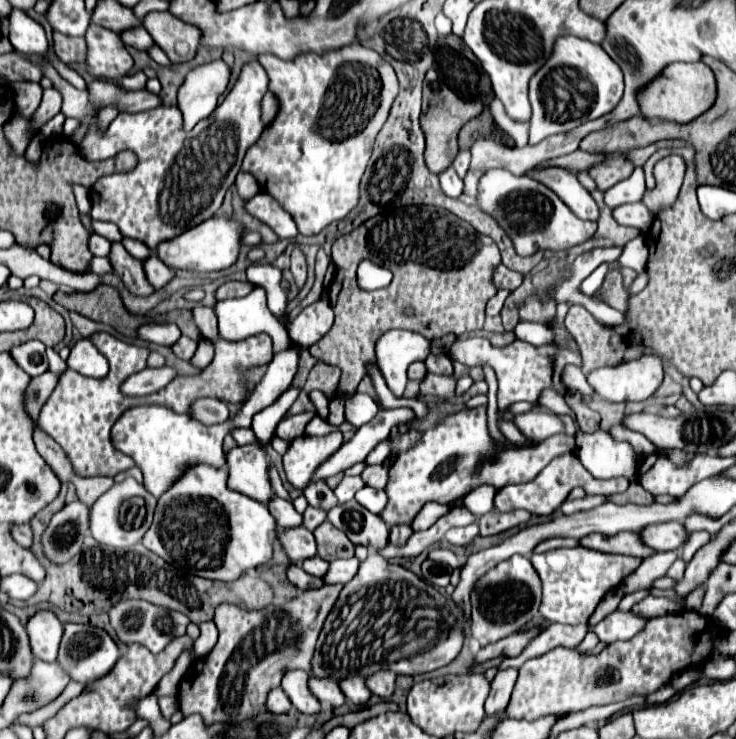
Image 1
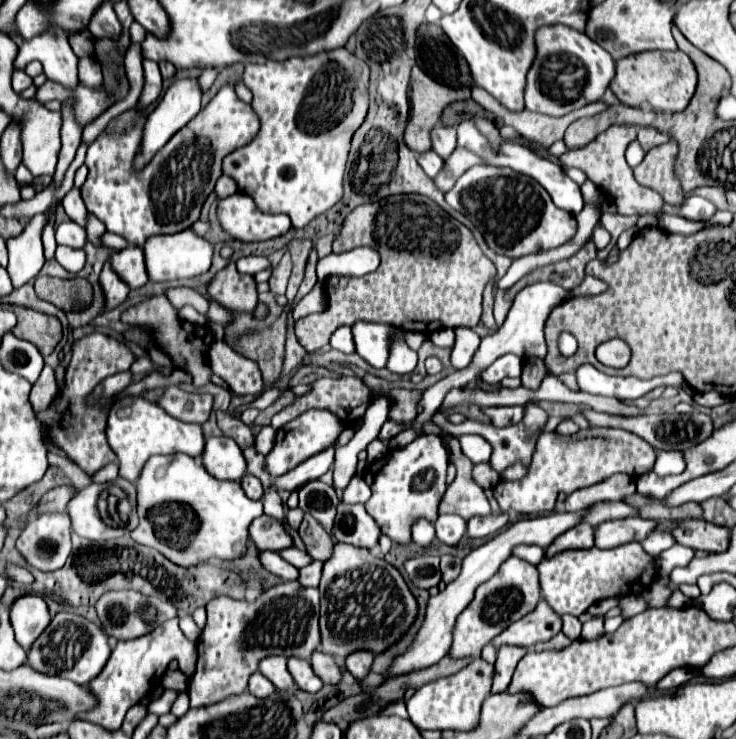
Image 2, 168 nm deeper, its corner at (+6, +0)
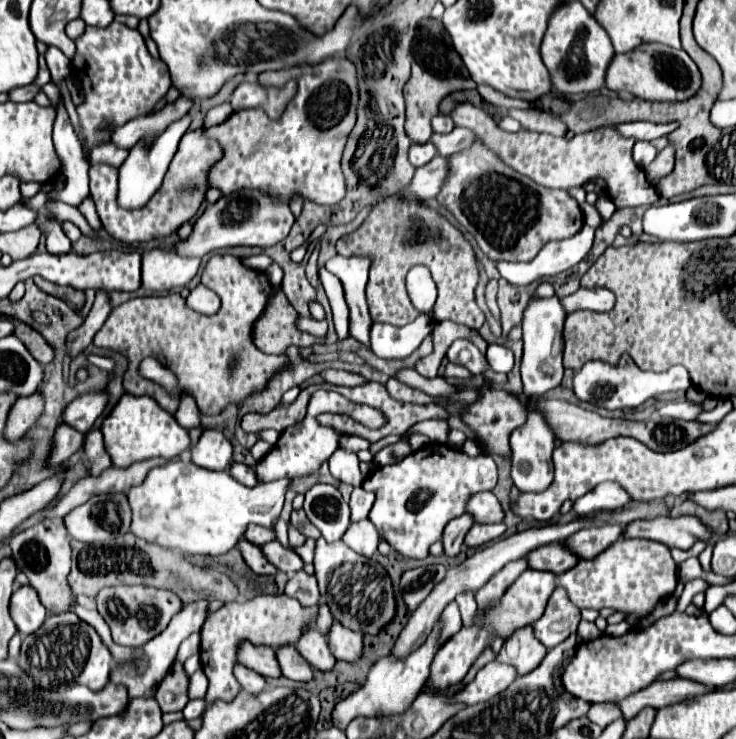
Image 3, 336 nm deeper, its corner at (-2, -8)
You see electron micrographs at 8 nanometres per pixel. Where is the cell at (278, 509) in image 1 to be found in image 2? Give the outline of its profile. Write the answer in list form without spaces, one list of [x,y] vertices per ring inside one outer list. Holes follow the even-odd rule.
[[[248,474],[248,476],[242,478],[240,484],[242,484],[246,496],[250,496],[252,500],[262,500],[264,498],[264,490],[262,490],[262,484],[260,484],[258,478],[254,478],[254,476]]]

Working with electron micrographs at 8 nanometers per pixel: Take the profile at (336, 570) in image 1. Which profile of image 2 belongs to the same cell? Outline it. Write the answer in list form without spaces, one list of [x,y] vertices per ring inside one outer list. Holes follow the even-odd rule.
[[[314,560],[310,566],[300,568],[300,580],[298,580],[298,582],[300,582],[302,586],[318,588],[318,586],[320,586],[320,572],[322,572],[322,566],[324,566],[322,560]]]

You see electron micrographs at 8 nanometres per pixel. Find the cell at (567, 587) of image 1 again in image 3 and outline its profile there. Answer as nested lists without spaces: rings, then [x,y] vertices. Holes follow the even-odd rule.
[[[632,538],[616,540],[612,548],[606,548],[592,560],[580,560],[574,568],[558,576],[558,584],[566,588],[570,600],[578,608],[612,608],[644,618],[664,596],[674,594],[678,584],[678,570],[668,546],[656,544],[654,540]]]

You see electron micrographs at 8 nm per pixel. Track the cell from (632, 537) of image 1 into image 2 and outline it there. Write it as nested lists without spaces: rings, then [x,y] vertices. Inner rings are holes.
[[[584,522],[578,524],[576,528],[570,528],[568,532],[564,532],[562,536],[558,536],[552,546],[546,548],[546,556],[554,556],[556,552],[564,552],[564,550],[572,550],[572,548],[592,548],[594,546],[594,526]]]

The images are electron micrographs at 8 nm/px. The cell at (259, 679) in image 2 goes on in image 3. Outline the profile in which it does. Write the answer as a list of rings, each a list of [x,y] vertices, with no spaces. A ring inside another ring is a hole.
[[[236,664],[236,680],[240,680],[240,686],[250,694],[260,694],[266,686],[266,680],[258,672],[252,672],[242,664]]]

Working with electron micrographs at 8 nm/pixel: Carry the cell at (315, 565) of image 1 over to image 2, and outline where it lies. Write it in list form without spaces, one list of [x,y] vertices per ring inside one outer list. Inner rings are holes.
[[[296,546],[282,550],[280,556],[282,556],[286,562],[290,562],[292,566],[296,566],[296,568],[304,568],[304,564],[312,564],[312,558],[310,558],[304,550],[300,550],[300,548],[296,548]]]

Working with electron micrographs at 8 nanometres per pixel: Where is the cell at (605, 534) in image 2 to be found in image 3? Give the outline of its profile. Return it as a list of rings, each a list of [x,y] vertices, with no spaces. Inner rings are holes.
[[[592,524],[576,532],[576,536],[568,536],[562,544],[568,544],[568,548],[572,548],[580,558],[594,558],[616,542],[622,536],[622,530],[620,524]]]

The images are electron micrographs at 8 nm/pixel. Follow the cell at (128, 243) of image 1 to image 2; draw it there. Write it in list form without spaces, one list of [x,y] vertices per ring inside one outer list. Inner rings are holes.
[[[106,232],[104,238],[102,238],[102,242],[108,244],[108,248],[112,248],[112,250],[116,250],[116,252],[120,252],[120,250],[124,250],[124,248],[128,246],[128,242],[126,242],[124,238],[120,238],[120,236],[112,234],[112,232]]]

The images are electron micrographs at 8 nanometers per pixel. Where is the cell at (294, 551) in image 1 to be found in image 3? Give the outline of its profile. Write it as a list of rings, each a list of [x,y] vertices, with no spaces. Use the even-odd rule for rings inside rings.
[[[248,524],[248,528],[244,530],[244,538],[246,538],[248,542],[252,542],[252,544],[260,546],[260,544],[264,544],[264,542],[274,540],[276,536],[274,536],[274,532],[272,532],[272,530],[268,530],[268,528],[264,528],[264,526]]]

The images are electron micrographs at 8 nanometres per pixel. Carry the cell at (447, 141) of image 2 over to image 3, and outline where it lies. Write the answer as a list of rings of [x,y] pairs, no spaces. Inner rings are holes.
[[[436,114],[432,118],[432,128],[434,128],[434,132],[450,132],[454,128],[454,122],[446,114]]]

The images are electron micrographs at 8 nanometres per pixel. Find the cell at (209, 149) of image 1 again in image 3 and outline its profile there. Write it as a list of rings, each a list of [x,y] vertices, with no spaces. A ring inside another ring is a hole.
[[[200,128],[194,132],[186,132],[182,136],[178,152],[174,154],[174,160],[170,162],[170,168],[166,172],[166,178],[160,190],[152,196],[152,200],[146,206],[138,210],[124,210],[116,204],[116,180],[118,180],[116,168],[106,166],[106,164],[90,166],[90,194],[96,202],[98,216],[112,238],[120,242],[140,242],[140,240],[168,236],[168,234],[174,234],[178,226],[182,226],[184,222],[196,216],[200,202],[204,200],[204,192],[208,190],[208,184],[206,184],[208,170],[222,156],[220,144],[202,134],[204,132]]]

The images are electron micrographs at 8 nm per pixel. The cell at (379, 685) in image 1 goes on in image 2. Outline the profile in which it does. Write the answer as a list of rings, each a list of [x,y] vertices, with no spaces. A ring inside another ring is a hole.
[[[354,652],[346,658],[346,668],[348,672],[356,678],[356,680],[364,680],[370,670],[372,670],[372,662],[374,662],[374,656],[372,652]]]

